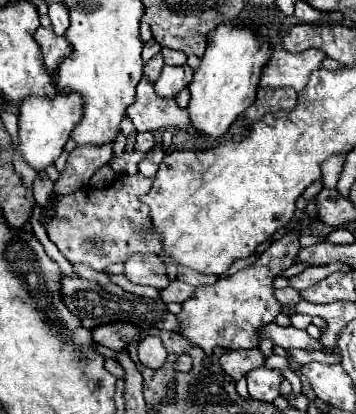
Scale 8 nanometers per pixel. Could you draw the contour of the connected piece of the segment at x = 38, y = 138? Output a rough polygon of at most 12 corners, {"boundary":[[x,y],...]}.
{"boundary":[[26,98],[18,154],[36,172],[62,154],[82,98]]}

